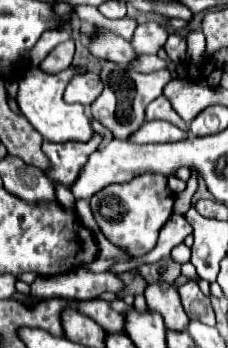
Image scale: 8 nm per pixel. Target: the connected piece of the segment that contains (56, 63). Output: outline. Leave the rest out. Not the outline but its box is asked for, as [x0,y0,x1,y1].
[42,39,75,73]

